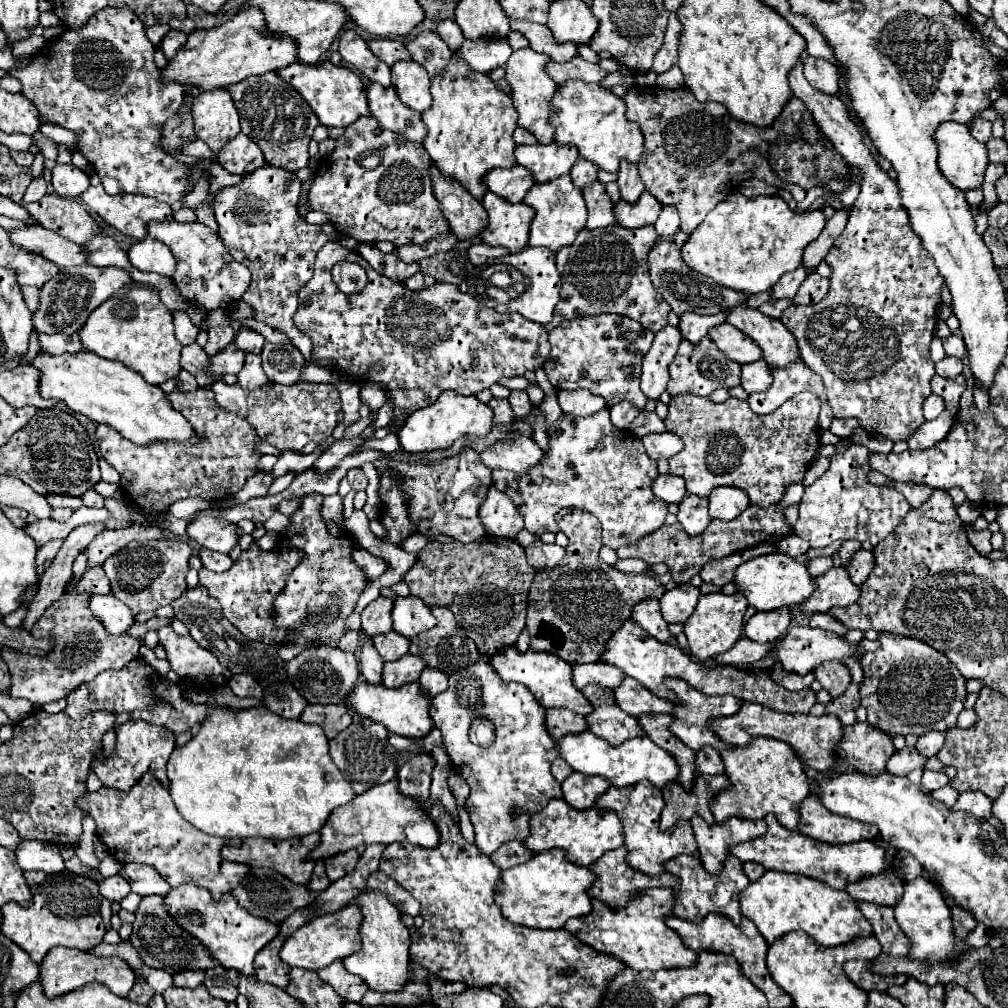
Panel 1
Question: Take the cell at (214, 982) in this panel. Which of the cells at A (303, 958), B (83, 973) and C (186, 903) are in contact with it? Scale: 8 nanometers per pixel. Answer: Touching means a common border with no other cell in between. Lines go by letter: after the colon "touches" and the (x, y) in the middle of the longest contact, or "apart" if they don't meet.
A: apart
B: apart
C: touches (230, 968)

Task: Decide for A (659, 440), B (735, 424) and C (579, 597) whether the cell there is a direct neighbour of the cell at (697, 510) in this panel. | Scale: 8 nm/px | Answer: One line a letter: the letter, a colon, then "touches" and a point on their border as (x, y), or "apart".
A: apart
B: touches (697, 495)
C: apart

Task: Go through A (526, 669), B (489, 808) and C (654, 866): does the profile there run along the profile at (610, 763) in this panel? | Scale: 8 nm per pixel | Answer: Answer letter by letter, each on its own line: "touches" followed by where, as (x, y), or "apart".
A: apart
B: touches (557, 748)
C: touches (636, 783)

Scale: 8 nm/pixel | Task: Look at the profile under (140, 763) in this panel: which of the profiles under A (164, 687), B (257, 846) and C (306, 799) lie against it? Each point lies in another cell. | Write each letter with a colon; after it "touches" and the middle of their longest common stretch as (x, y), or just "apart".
A: touches (154, 724)
B: apart
C: touches (166, 768)

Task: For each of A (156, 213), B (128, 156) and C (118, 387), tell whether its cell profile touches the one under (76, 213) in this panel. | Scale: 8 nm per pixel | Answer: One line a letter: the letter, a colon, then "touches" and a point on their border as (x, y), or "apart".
A: touches (87, 208)
B: apart
C: apart

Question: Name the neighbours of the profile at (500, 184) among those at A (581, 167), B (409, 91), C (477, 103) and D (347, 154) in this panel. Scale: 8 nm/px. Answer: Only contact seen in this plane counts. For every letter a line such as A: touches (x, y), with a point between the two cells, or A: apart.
A: apart
B: apart
C: touches (492, 169)
D: apart

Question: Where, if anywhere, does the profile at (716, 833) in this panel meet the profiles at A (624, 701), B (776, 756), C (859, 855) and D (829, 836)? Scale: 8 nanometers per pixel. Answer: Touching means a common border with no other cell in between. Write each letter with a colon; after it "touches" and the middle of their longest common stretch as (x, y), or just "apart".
A: apart
B: touches (740, 818)
C: touches (751, 840)
D: apart

